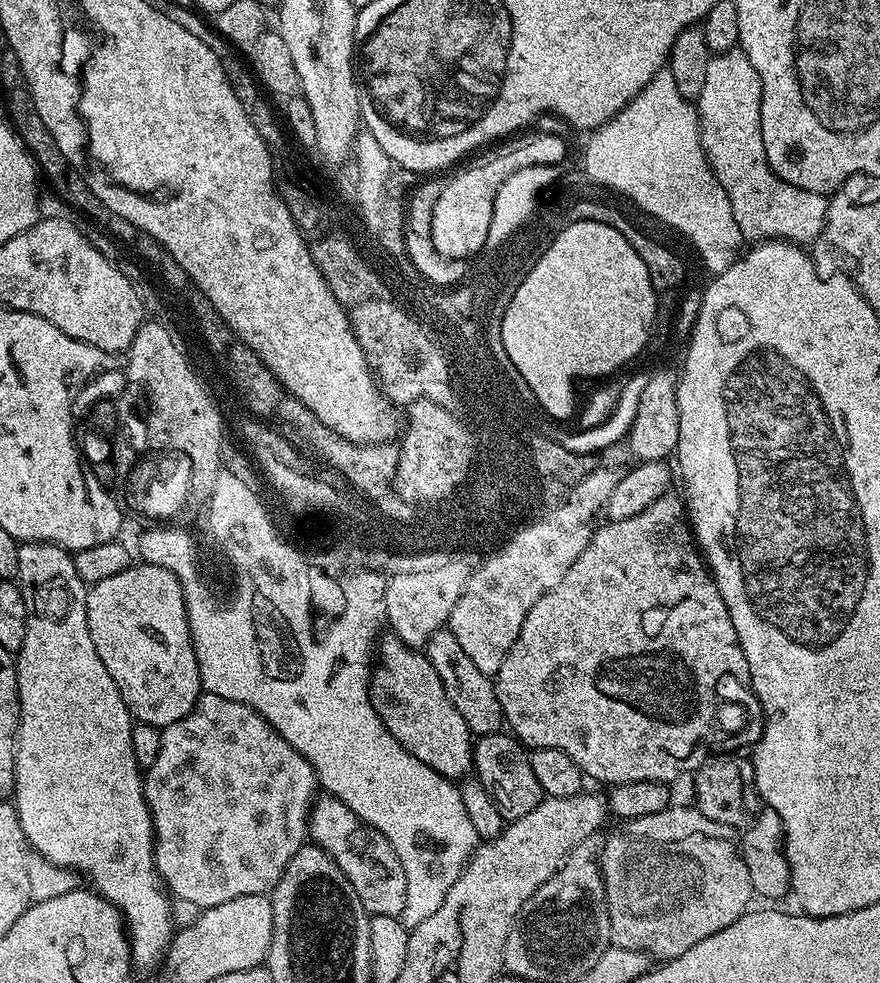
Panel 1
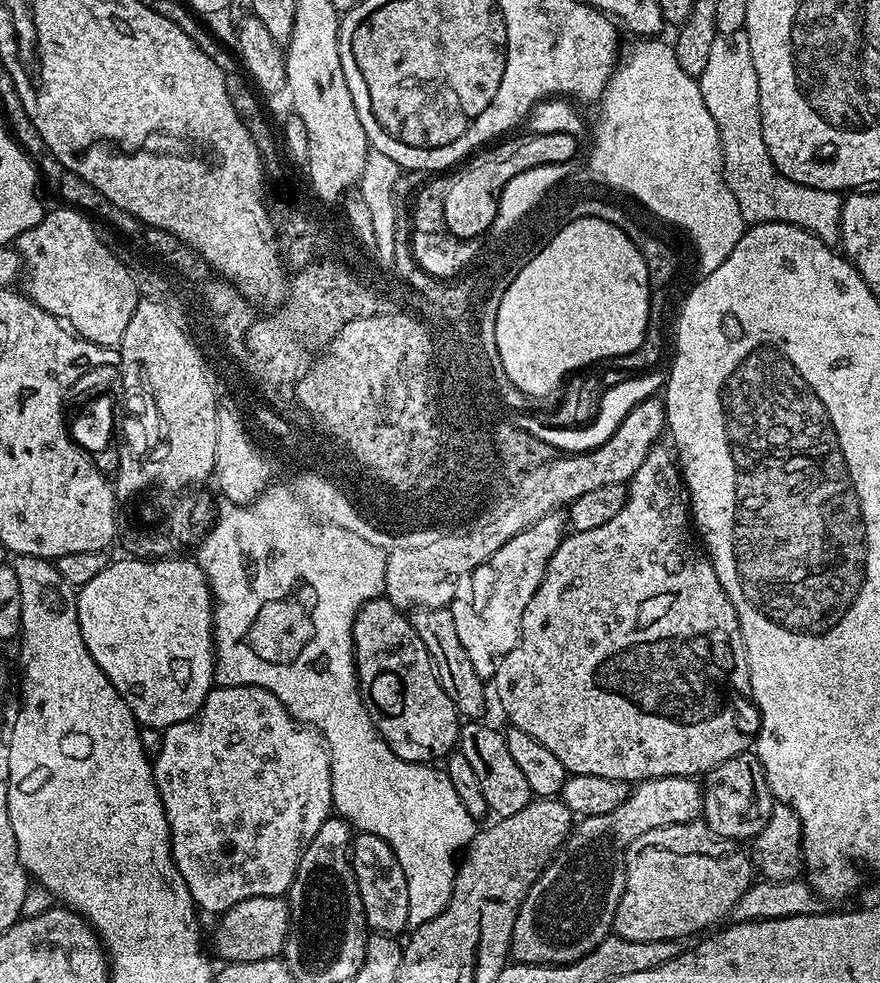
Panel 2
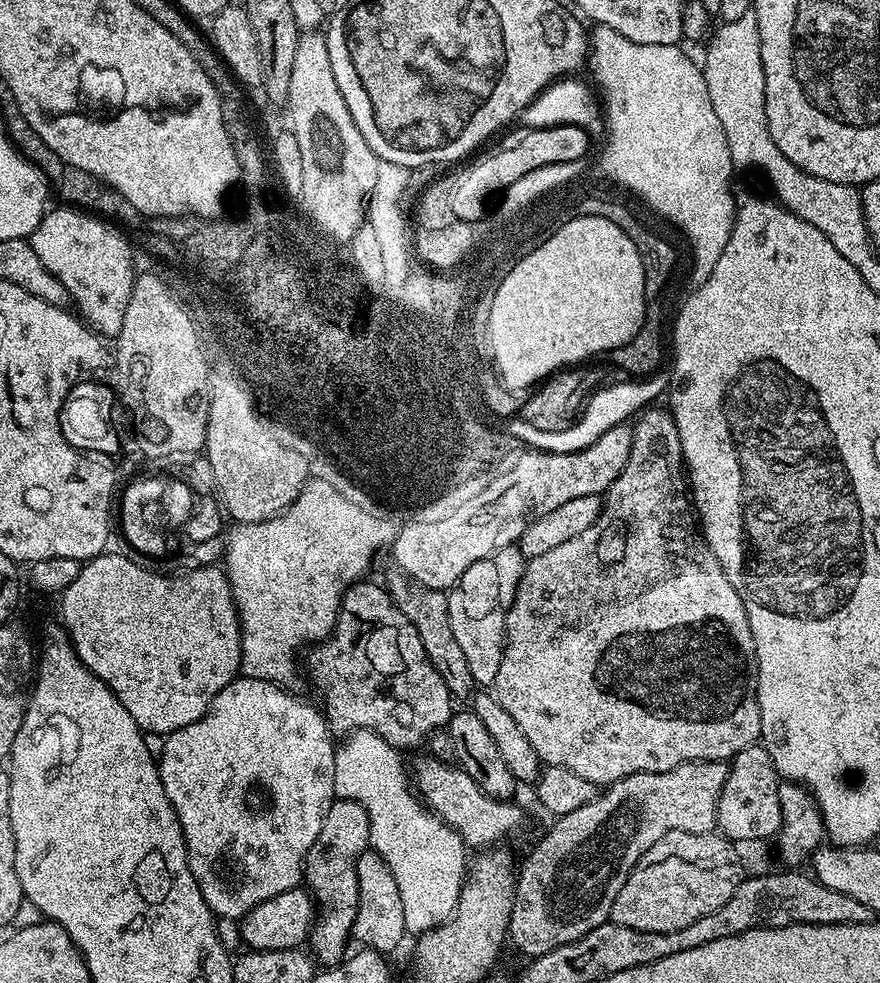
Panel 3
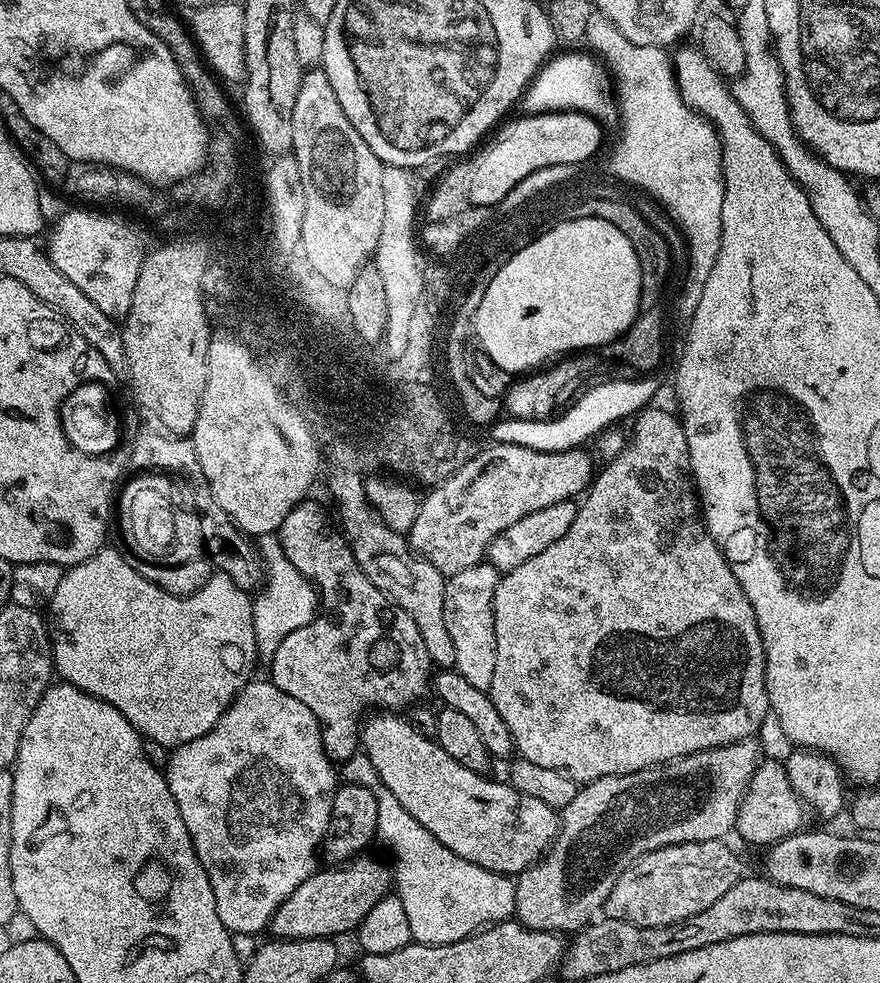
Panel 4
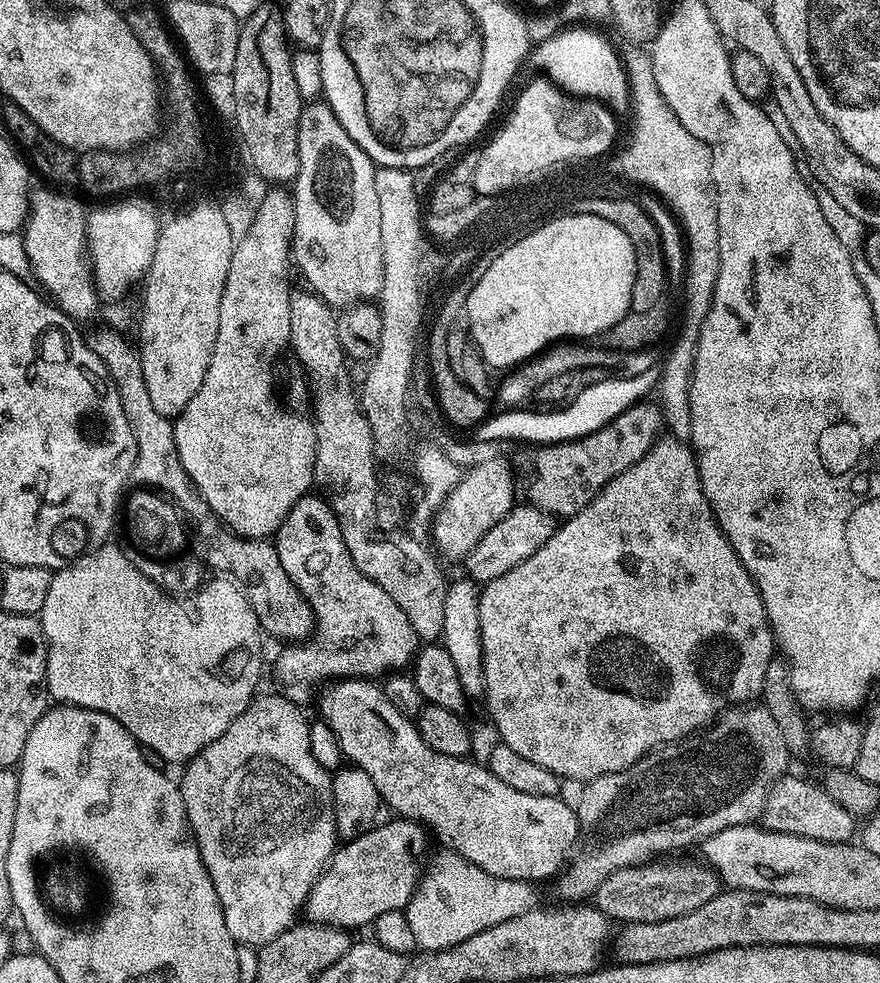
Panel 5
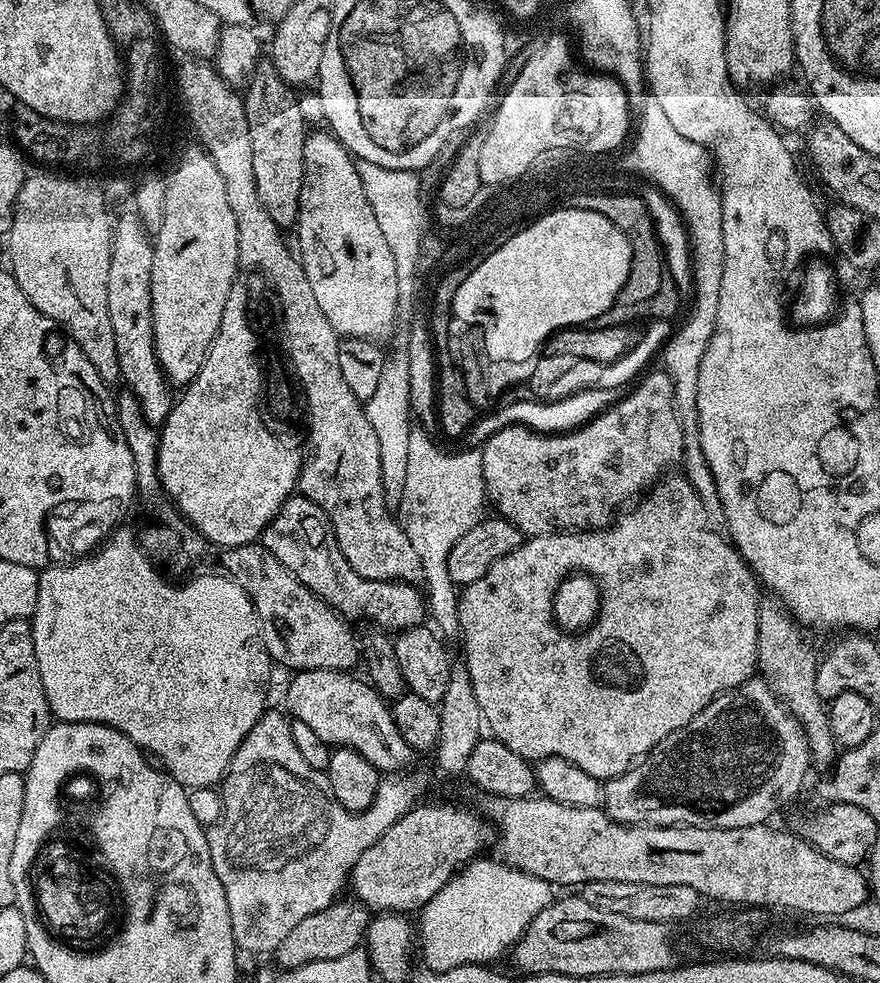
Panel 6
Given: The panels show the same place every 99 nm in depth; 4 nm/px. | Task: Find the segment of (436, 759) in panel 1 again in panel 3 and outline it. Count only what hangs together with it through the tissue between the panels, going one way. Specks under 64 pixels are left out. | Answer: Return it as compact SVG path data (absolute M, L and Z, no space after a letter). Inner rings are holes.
M357 582L340 597L340 612L331 636L309 651L313 652L308 656L308 672L312 675L313 686L320 691L319 703L333 733L347 734L369 728L397 750L416 748L419 744L421 747L427 737L447 725L454 711L454 697L426 658L418 630L414 630L410 618L398 610L387 587L368 583Z

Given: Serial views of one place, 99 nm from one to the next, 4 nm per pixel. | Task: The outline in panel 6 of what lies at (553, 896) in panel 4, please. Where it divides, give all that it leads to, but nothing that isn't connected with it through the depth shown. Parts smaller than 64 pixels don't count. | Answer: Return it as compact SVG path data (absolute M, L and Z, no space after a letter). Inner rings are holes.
M753 678L740 684L737 688L729 688L726 692L721 692L686 726L674 730L658 746L654 746L652 751L643 760L632 765L627 772L621 776L614 777L607 781L602 788L602 807L608 813L611 820L618 824L630 824L633 826L643 826L645 828L679 828L687 826L689 828L741 828L742 826L754 826L755 824L767 824L773 818L772 815L779 810L783 804L788 804L800 792L800 787L804 784L804 779L808 776L810 769L810 753L808 744L804 740L804 731L800 728L800 723L788 712L787 706L780 701L768 681L763 678Z

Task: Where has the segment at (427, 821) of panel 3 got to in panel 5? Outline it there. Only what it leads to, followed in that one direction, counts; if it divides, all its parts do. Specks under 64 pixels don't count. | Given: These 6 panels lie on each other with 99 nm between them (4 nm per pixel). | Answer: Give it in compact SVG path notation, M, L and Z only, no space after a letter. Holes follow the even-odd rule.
M440 850L432 860L432 865L423 869L420 882L416 886L416 893L410 898L406 915L410 922L410 931L416 939L417 949L426 952L442 952L447 948L458 946L468 938L489 928L498 926L498 922L506 922L506 918L514 918L523 912L529 912L534 907L532 900L533 885L527 880L507 880L494 878L494 874L486 874L474 862L462 858L451 850Z

